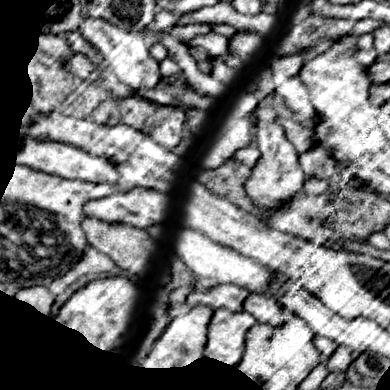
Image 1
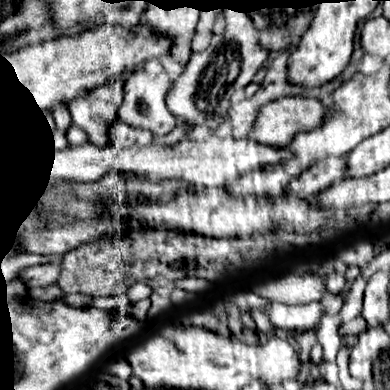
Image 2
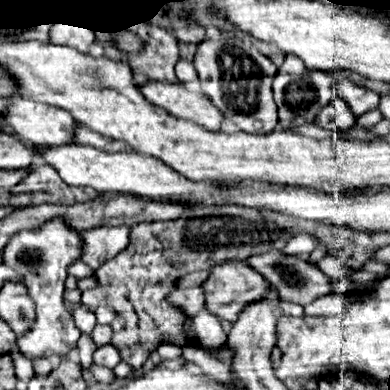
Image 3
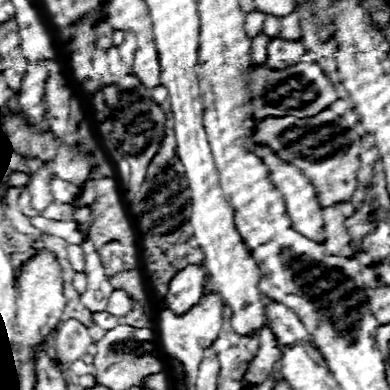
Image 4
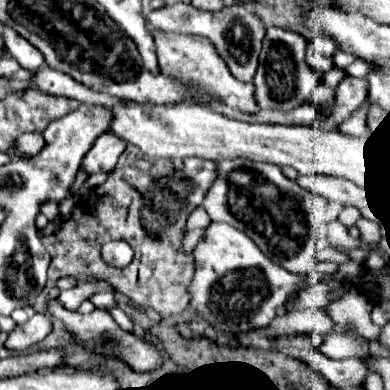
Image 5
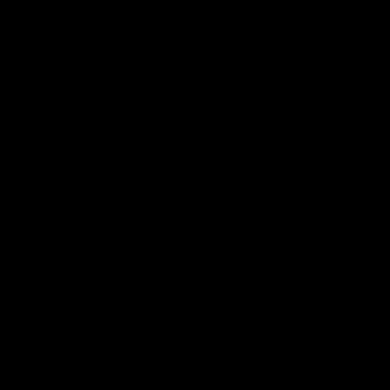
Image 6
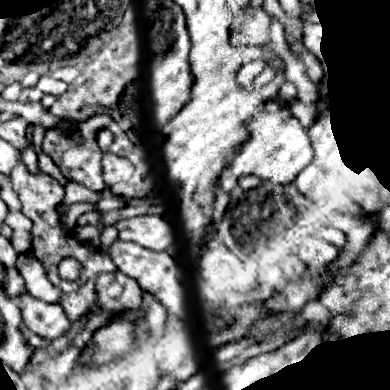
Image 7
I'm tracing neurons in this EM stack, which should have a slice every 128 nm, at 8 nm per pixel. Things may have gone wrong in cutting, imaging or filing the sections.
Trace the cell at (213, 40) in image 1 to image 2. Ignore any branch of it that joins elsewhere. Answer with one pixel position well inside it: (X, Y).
(287, 318)

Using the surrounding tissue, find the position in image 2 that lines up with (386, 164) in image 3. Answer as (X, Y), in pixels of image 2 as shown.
(67, 191)

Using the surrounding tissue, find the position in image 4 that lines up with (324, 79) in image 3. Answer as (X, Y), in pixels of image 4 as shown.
(321, 65)

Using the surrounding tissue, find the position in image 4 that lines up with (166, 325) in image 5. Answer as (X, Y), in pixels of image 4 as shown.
(52, 214)

